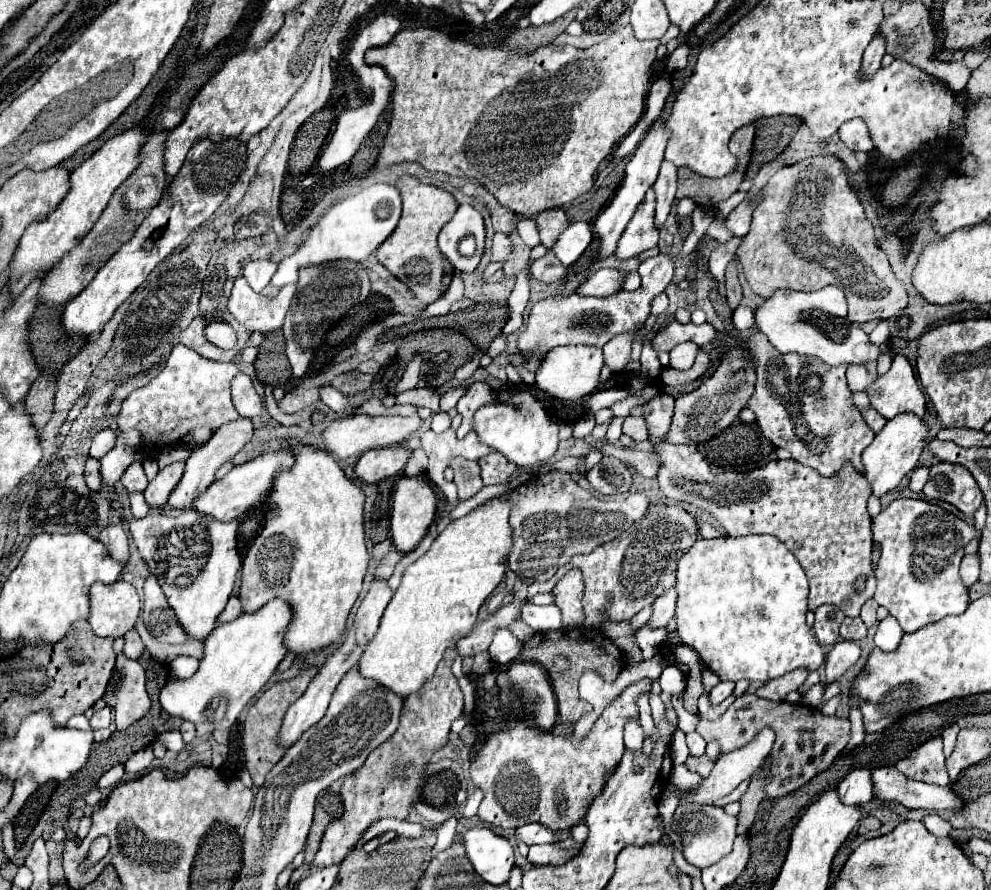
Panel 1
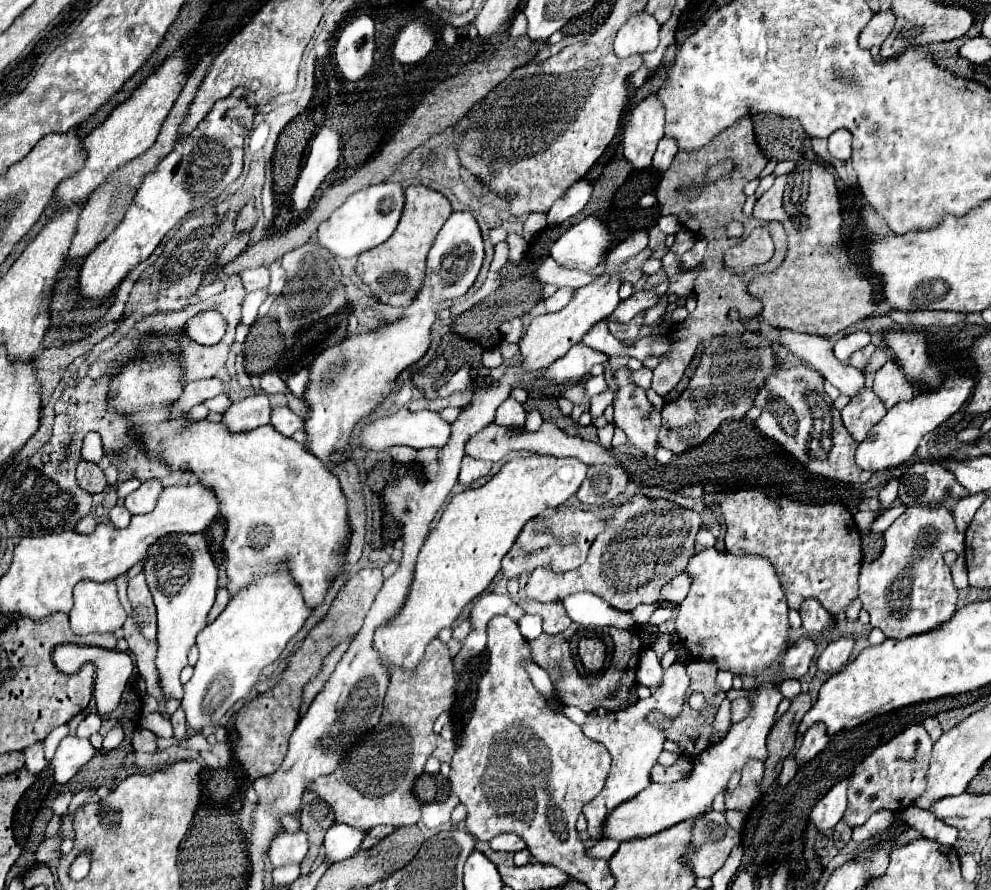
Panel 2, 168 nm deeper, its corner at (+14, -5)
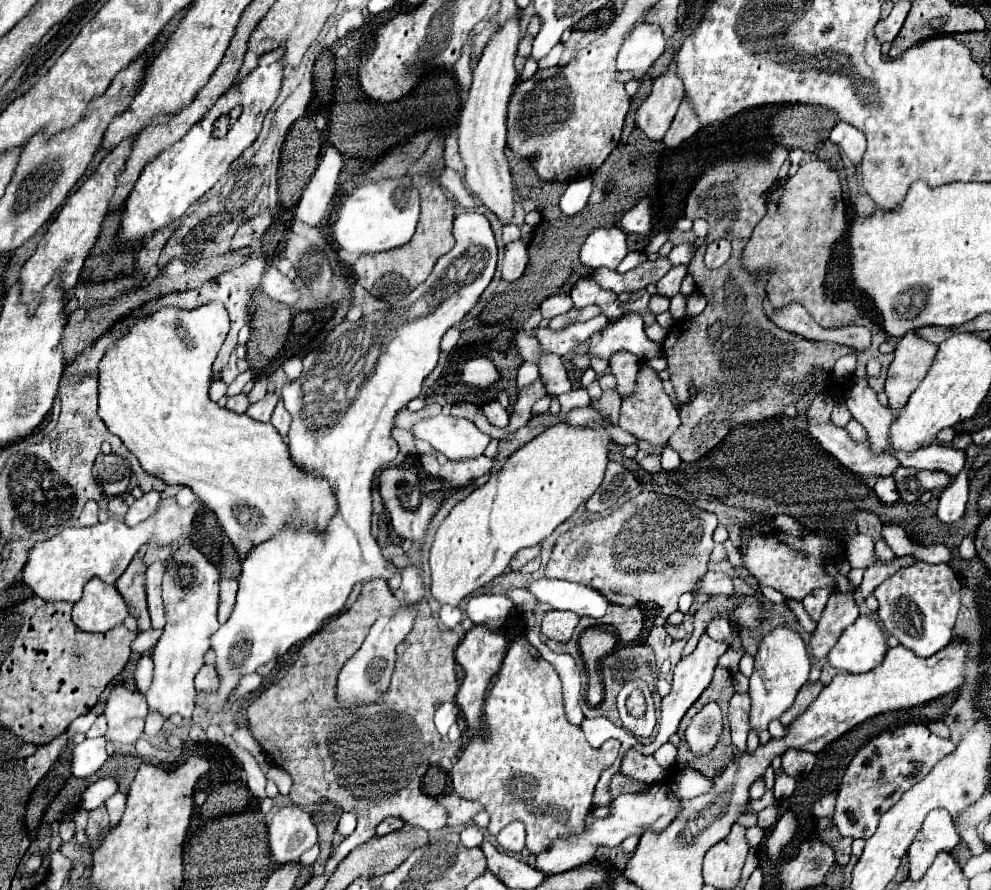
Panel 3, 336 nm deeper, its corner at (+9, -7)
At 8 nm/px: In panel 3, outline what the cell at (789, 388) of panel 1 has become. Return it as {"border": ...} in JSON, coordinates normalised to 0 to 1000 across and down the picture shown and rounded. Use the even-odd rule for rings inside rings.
{"border":[[[825,443],[817,458],[815,458],[815,485],[817,490],[821,490],[825,494],[825,499],[836,508],[840,510],[850,524],[858,526],[860,530],[864,533],[880,533],[880,535],[898,535],[908,521],[906,517],[902,517],[902,512],[892,512],[892,510],[880,510],[878,508],[878,501],[876,497],[862,497],[856,485],[852,481],[846,481],[844,476],[838,474],[838,463],[840,463],[840,456],[842,456],[842,447],[838,447],[836,443]]]}

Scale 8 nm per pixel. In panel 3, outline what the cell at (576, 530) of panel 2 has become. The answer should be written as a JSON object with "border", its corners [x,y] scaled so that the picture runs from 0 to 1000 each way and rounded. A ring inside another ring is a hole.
{"border":[[[535,613],[535,616],[527,616],[527,618],[523,618],[523,620],[519,622],[519,629],[515,631],[515,638],[517,638],[519,643],[525,640],[531,631],[535,631],[537,627],[541,627],[545,620],[547,620],[547,613]]]}

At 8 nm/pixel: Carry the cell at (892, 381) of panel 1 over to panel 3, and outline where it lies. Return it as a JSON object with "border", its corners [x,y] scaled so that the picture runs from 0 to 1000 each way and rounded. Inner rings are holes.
{"border":[[[924,373],[914,375],[904,391],[904,402],[896,413],[894,443],[898,458],[906,463],[914,456],[916,445],[928,434],[934,418],[938,416],[942,400],[947,396],[945,387],[930,382]]]}

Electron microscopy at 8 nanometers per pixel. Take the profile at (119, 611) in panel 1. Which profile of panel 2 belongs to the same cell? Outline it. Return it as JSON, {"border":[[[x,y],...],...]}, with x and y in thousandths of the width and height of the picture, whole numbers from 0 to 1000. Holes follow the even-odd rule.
{"border":[[[84,652],[74,663],[76,679],[70,688],[72,708],[76,712],[94,712],[94,710],[116,710],[124,703],[128,690],[120,676],[116,654],[92,654]]]}

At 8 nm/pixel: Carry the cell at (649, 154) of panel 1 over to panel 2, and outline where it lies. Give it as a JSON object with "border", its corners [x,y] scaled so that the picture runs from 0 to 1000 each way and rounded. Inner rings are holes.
{"border":[[[661,106],[641,119],[637,135],[629,146],[629,175],[641,191],[657,187],[661,166],[669,155],[669,139],[671,126]]]}

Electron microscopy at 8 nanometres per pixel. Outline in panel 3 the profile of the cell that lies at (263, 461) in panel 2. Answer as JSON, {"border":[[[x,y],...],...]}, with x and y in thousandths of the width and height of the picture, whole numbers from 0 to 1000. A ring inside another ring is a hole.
{"border":[[[212,339],[212,342],[206,342],[206,344],[200,344],[196,348],[184,348],[184,346],[174,346],[174,344],[165,344],[161,346],[159,351],[139,360],[121,382],[117,382],[105,398],[105,402],[101,404],[99,409],[99,465],[101,470],[105,472],[107,481],[117,488],[127,501],[129,506],[141,517],[143,526],[157,535],[157,537],[163,537],[168,544],[182,544],[182,546],[190,546],[208,569],[212,569],[216,573],[216,578],[220,580],[220,587],[222,591],[226,593],[226,598],[230,600],[230,604],[234,607],[234,611],[238,613],[242,627],[246,627],[250,622],[250,618],[270,604],[274,604],[287,589],[317,589],[317,591],[329,591],[329,584],[333,584],[333,580],[337,580],[339,571],[341,571],[341,564],[337,560],[337,553],[333,551],[331,542],[325,539],[325,537],[319,537],[317,533],[313,535],[313,530],[307,530],[303,528],[293,510],[291,510],[291,501],[285,497],[285,490],[281,490],[281,483],[268,474],[260,474],[260,472],[252,472],[252,467],[248,465],[238,465],[238,463],[232,463],[224,456],[220,456],[218,452],[212,449],[210,445],[210,438],[212,438],[212,431],[214,431],[214,409],[218,404],[218,398],[222,393],[222,389],[226,387],[228,378],[230,378],[230,371],[232,371],[232,360],[230,360],[230,351],[228,346],[222,342],[222,339]]]}

